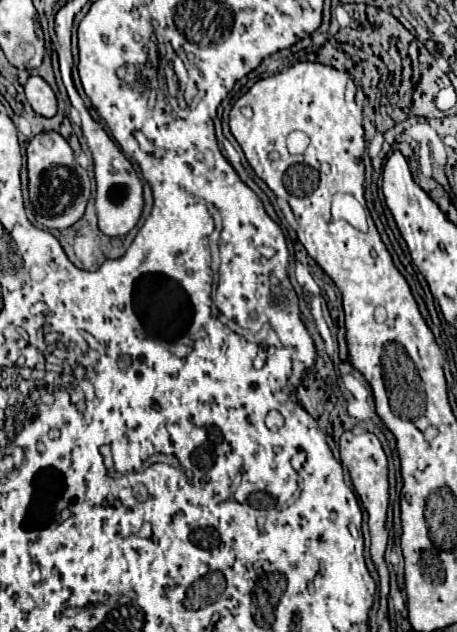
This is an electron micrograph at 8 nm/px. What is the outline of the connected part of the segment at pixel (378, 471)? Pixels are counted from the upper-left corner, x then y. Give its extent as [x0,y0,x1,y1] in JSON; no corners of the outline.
[339,432,390,613]

